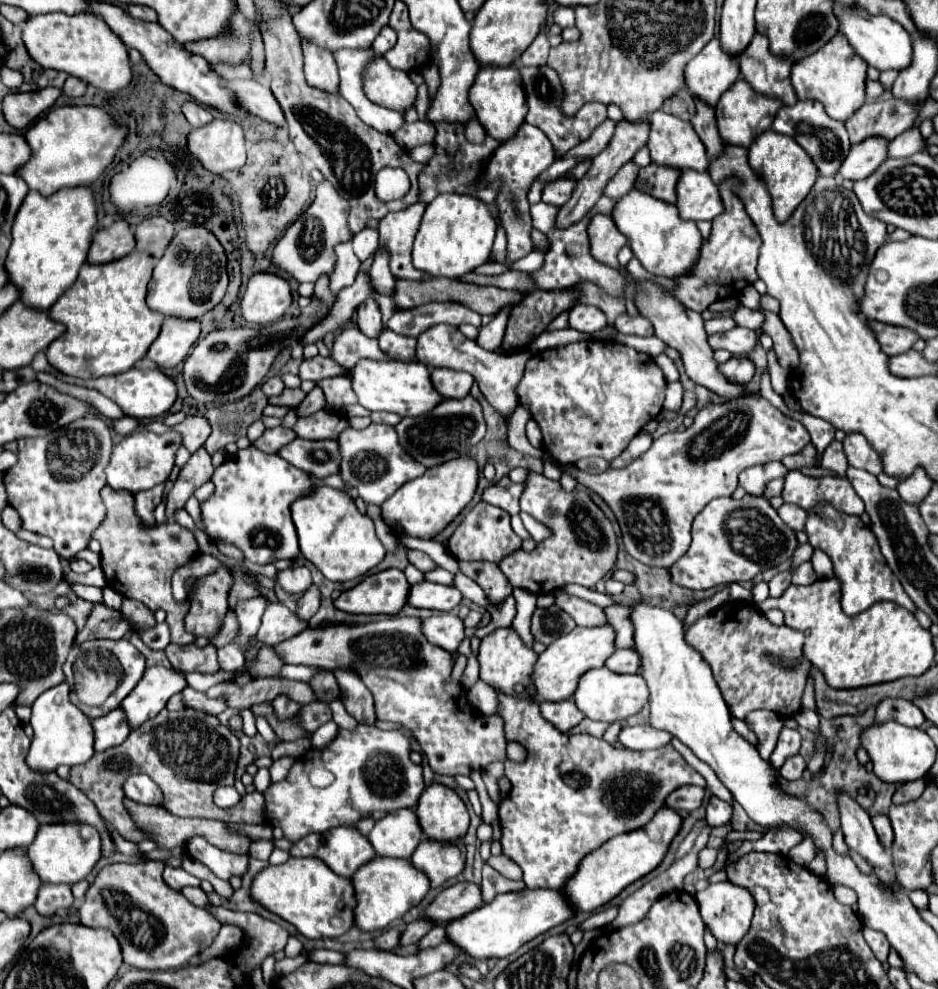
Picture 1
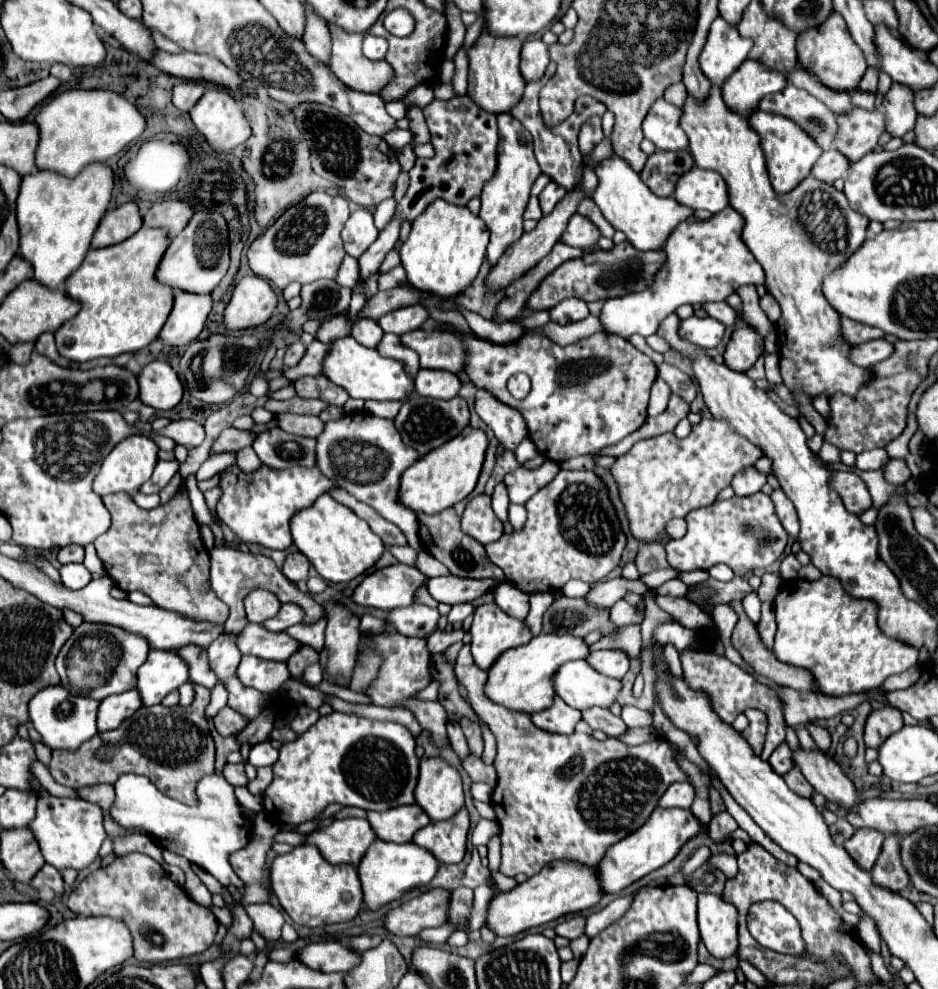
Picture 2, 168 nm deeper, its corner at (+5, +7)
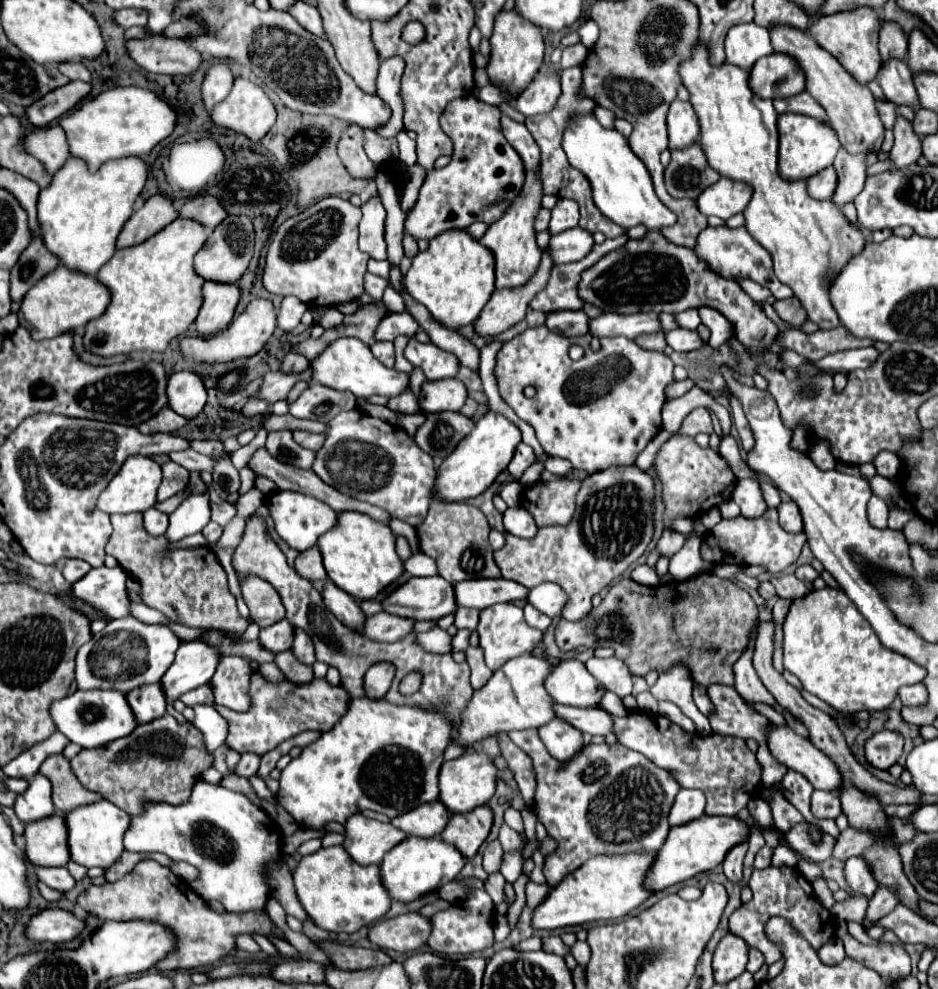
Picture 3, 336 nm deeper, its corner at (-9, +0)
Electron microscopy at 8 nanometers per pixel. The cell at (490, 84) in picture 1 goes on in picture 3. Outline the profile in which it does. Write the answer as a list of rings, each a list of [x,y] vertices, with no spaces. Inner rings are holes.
[[[503,10],[503,14],[499,14],[499,18],[495,18],[487,74],[493,84],[505,84],[509,88],[509,94],[519,96],[519,92],[523,92],[525,86],[539,72],[541,62],[543,62],[543,52],[545,52],[545,46],[543,46],[541,28],[537,24],[531,24],[529,20],[525,20],[515,10],[509,10],[509,12]]]

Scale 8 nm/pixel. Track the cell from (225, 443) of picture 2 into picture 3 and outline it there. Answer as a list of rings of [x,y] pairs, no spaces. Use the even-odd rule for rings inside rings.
[[[191,448],[185,450],[185,452],[171,452],[169,458],[175,464],[179,464],[179,466],[183,466],[187,470],[195,470],[195,472],[207,470],[207,472],[211,472],[211,458],[203,458],[199,452],[195,452]]]

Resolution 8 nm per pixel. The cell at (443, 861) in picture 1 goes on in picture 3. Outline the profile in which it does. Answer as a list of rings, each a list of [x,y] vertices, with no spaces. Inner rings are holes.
[[[479,806],[467,814],[453,814],[441,836],[471,858],[487,838],[491,826],[493,810],[489,806]]]

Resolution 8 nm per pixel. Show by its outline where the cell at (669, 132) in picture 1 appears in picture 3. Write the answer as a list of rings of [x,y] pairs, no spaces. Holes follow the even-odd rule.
[[[675,98],[669,104],[667,130],[669,130],[669,148],[683,148],[697,142],[699,122],[691,102],[681,102],[679,98]]]

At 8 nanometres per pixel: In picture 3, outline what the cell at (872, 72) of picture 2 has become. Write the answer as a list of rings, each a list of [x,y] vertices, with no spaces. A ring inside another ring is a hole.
[[[877,102],[877,108],[879,108],[879,116],[881,120],[883,120],[885,128],[893,130],[893,124],[895,124],[895,120],[897,120],[895,104],[893,104],[893,102],[883,102],[883,104],[879,104],[879,102]]]

